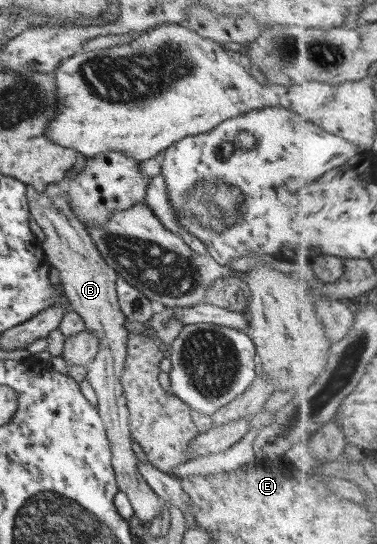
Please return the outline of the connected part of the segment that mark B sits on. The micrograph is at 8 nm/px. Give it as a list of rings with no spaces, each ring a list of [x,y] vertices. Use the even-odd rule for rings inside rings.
[[[63,184],[47,185],[43,192],[36,191],[31,185],[26,185],[26,195],[30,216],[35,218],[46,235],[41,243],[45,258],[51,267],[59,270],[68,309],[79,314],[86,324],[86,329],[99,339],[99,350],[94,360],[86,366],[86,380],[97,393],[98,412],[106,428],[118,490],[127,495],[135,516],[141,522],[154,521],[161,516],[162,506],[166,501],[153,492],[137,468],[138,458],[131,446],[127,400],[123,398],[123,386],[119,384],[127,356],[129,336],[125,327],[126,320],[116,295],[116,281],[119,276],[100,256],[100,252],[82,222],[75,218]]]

